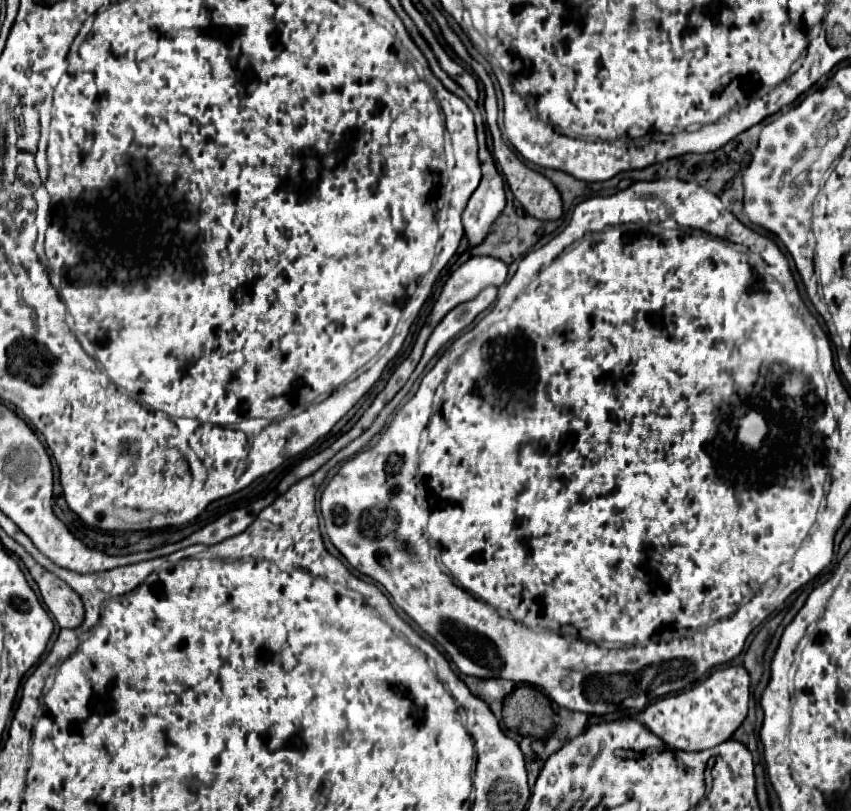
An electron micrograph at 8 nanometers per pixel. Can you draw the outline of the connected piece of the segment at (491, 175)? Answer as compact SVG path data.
M479 130L479 160L483 170L483 180L479 188L469 198L469 204L463 212L463 228L471 246L477 246L487 236L487 230L493 226L495 218L503 212L505 206L505 182L497 172L495 162L485 146L485 134Z

